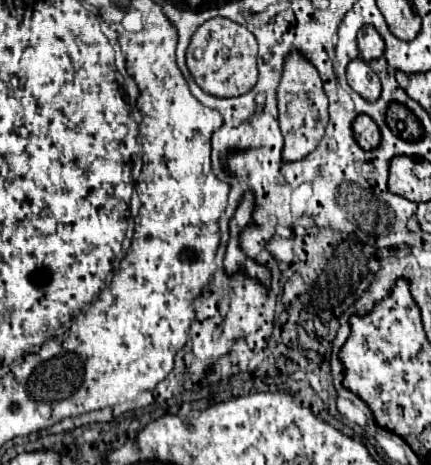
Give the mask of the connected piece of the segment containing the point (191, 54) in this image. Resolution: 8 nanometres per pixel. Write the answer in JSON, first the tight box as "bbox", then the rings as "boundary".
{"bbox":[186,17,257,97],"boundary":[[[214,17],[202,23],[192,35],[192,41],[186,49],[186,63],[202,91],[216,97],[238,97],[256,85],[257,55],[256,39],[244,25],[238,25],[226,17]]]}

